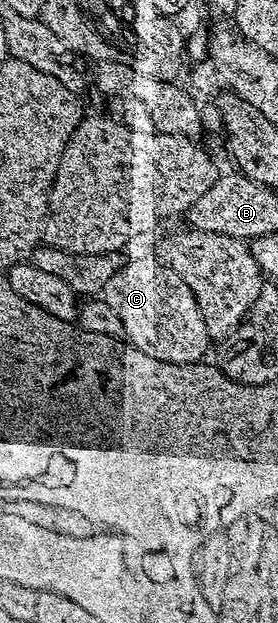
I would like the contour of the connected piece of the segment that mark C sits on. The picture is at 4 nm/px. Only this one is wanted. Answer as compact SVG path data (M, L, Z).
M136 259L125 262L108 281L102 292L102 301L106 309L116 315L123 335L139 354L160 363L201 362L205 358L210 335L205 324L192 312L191 302L184 301L179 292L181 290L153 260Z

